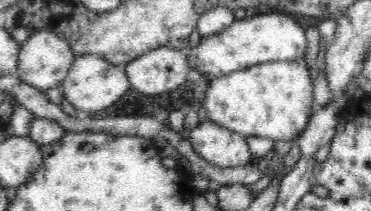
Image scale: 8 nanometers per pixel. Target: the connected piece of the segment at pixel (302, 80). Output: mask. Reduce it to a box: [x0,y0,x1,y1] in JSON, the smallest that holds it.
[202,60,314,140]

